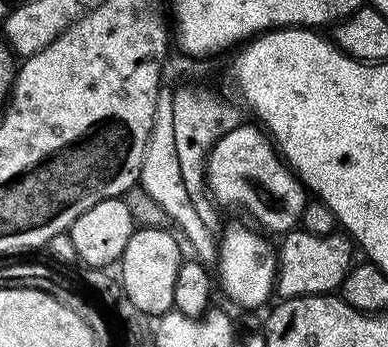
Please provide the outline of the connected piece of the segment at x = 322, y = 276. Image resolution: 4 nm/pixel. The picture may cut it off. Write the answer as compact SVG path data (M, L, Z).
M296 228L282 235L280 242L283 242L277 246L277 294L280 299L300 298L306 294L335 294L351 271L353 242L342 233L313 236L305 229Z

